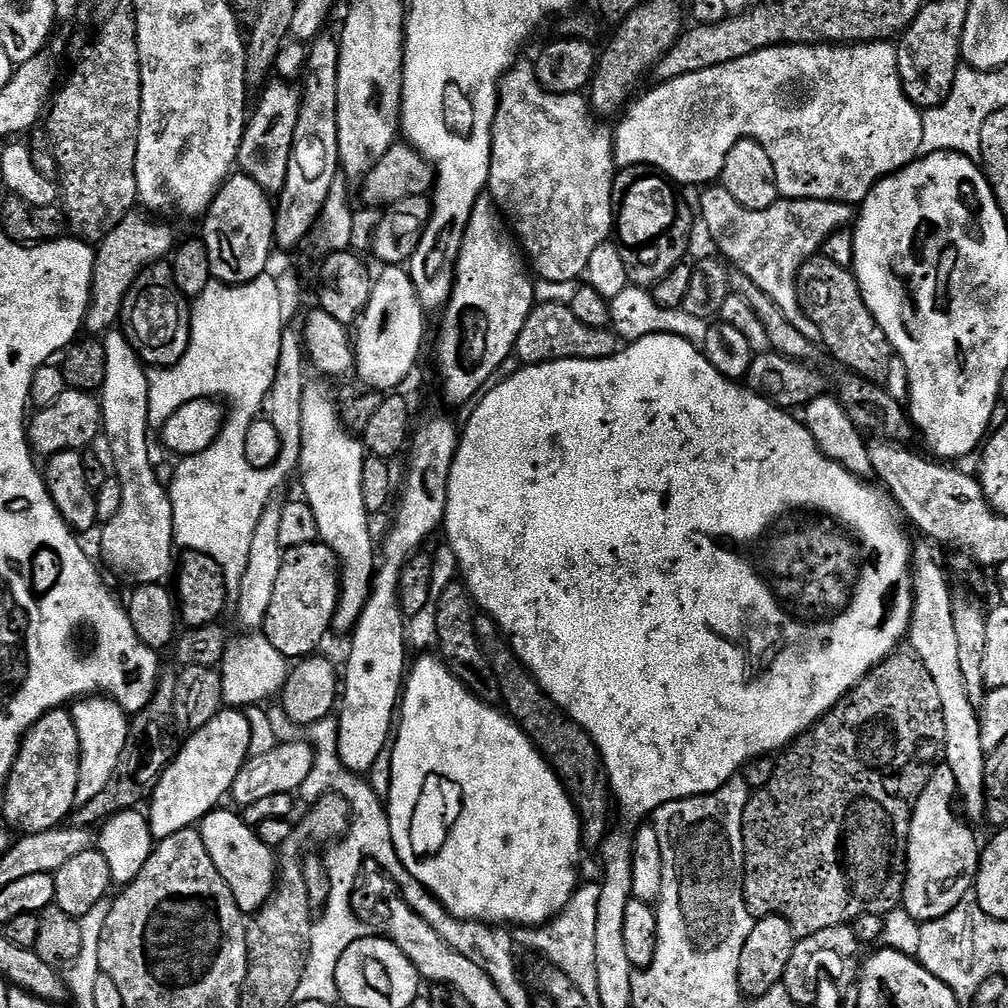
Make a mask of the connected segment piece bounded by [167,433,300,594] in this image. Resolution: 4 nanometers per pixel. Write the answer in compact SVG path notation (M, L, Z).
M219 434L219 438L216 439L210 447L206 450L202 450L198 454L193 456L183 457L179 461L180 464L176 468L176 473L172 476L172 484L167 485L168 497L172 499L172 538L177 545L181 544L181 549L190 552L201 552L206 554L210 558L214 558L214 562L218 562L218 566L222 570L224 575L224 581L228 587L229 593L236 594L240 591L240 583L242 582L242 574L246 574L246 562L250 562L250 542L254 542L254 530L258 530L258 522L262 518L262 514L267 510L269 504L273 503L276 491L283 486L288 480L288 475L295 473L297 471L298 465L300 463L300 450L299 447L292 446L292 448L285 447L283 449L282 455L276 463L271 464L268 468L255 468L250 466L250 462L246 462L246 436L223 436Z

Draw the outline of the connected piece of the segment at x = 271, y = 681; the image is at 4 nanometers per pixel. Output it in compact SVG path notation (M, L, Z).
M252 630L229 643L223 663L219 665L218 671L222 678L222 694L225 705L232 710L247 710L263 705L263 700L272 700L283 693L290 661L288 657L278 654L274 646L259 631Z

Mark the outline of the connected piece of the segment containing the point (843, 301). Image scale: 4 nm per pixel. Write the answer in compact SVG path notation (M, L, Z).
M817 254L798 270L796 293L800 309L808 315L810 322L814 322L814 326L818 326L826 352L828 347L829 354L838 363L845 364L849 373L859 374L873 384L883 385L894 355L892 344L870 314L855 275L828 260L825 255Z

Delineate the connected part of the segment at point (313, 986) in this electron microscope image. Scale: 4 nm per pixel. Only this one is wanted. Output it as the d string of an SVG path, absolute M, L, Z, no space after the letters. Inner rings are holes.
M335 719L319 720L311 725L310 737L314 745L316 761L310 770L310 778L298 785L300 796L307 802L315 802L327 792L337 792L342 798L346 798L348 805L352 807L352 819L348 822L348 830L343 838L337 839L326 852L326 865L330 882L330 896L323 911L311 928L310 950L306 969L303 970L302 981L295 990L294 1002L303 1006L307 1001L316 1001L321 1006L338 1004L340 991L337 988L337 966L346 948L358 939L356 932L357 909L352 907L352 892L358 885L360 867L364 859L377 860L388 872L400 872L402 865L396 847L390 834L390 822L385 801L372 789L369 781L363 775L349 772L344 767L338 754L338 730L339 723Z

